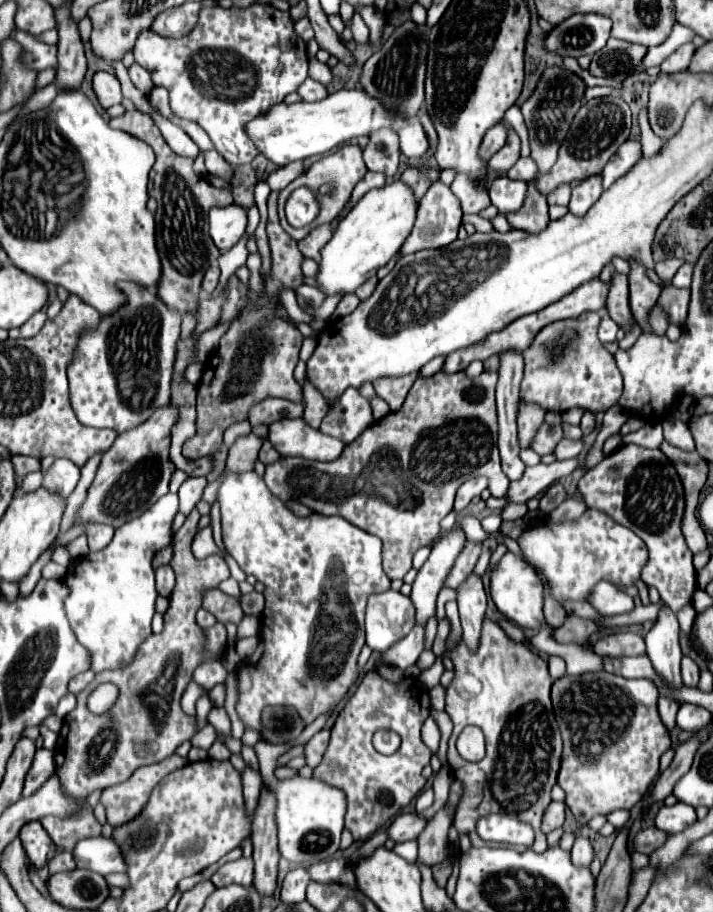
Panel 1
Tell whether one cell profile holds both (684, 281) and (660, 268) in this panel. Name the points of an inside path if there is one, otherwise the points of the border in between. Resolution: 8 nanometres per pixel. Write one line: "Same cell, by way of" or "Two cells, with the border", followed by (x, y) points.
Two cells, with the border (671, 282), (674, 279), (674, 276), (677, 274), (677, 271), (686, 262)

